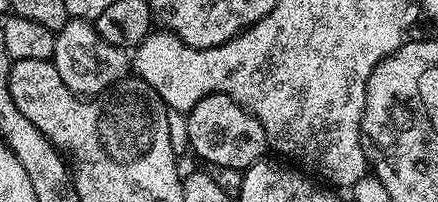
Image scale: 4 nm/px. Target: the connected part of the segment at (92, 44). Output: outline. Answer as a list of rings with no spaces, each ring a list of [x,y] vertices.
[[[71,18],[55,34],[53,65],[59,70],[59,78],[77,96],[92,98],[108,92],[113,85],[126,79],[131,72],[131,56],[119,46],[111,46],[97,32],[96,23]]]

